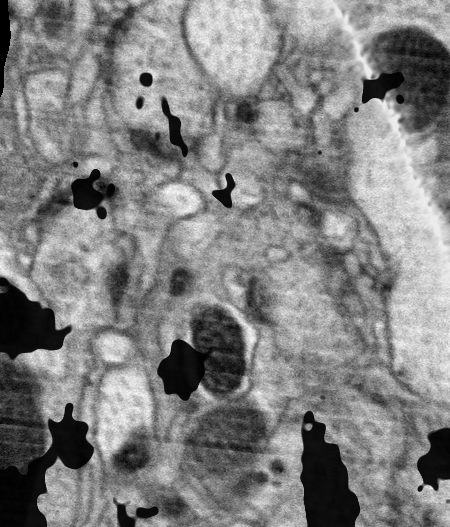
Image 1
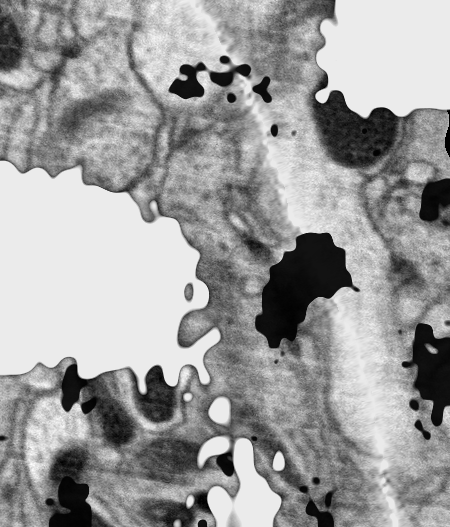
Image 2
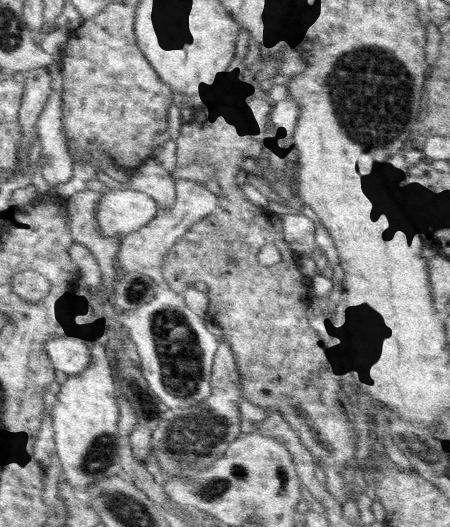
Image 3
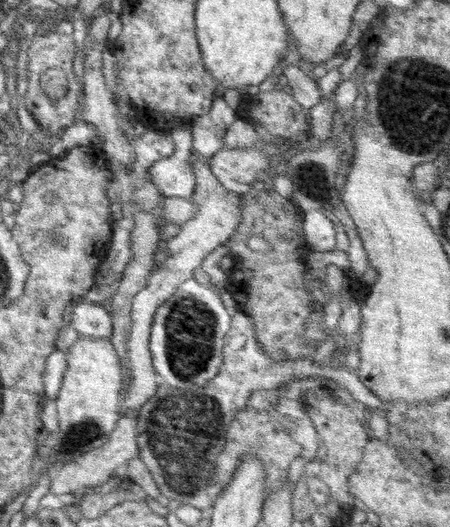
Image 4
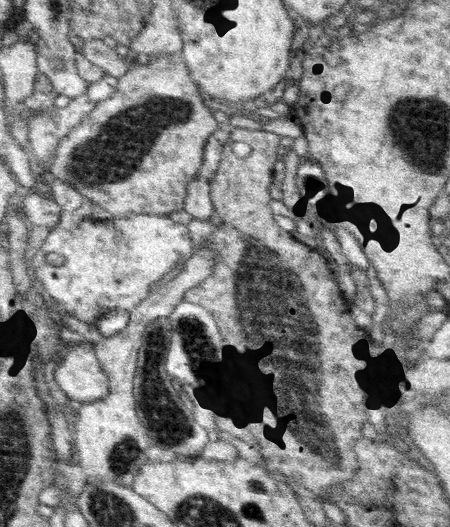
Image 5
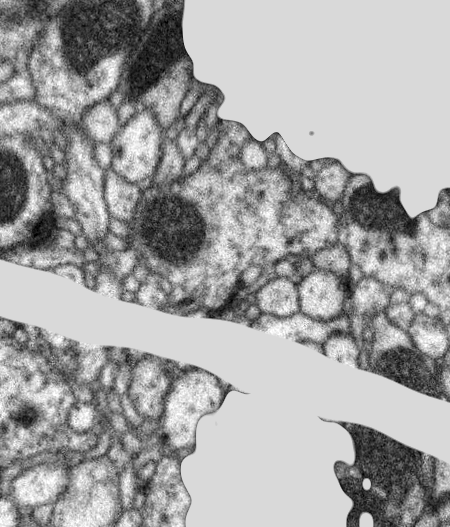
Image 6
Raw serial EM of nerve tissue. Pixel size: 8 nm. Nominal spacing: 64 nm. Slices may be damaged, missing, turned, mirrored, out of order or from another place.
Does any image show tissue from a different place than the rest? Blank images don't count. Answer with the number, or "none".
6

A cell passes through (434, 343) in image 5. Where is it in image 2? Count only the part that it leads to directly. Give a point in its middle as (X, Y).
(409, 308)

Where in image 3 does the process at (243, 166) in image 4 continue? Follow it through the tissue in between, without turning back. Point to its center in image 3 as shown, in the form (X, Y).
(143, 251)

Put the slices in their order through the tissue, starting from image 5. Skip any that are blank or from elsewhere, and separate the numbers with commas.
5, 2, 3, 1, 4

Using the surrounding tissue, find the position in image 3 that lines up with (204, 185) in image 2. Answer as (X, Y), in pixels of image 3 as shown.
(217, 157)

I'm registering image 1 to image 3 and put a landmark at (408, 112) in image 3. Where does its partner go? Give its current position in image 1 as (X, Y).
(445, 94)

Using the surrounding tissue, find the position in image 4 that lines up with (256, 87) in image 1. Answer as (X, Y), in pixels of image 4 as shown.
(259, 76)

